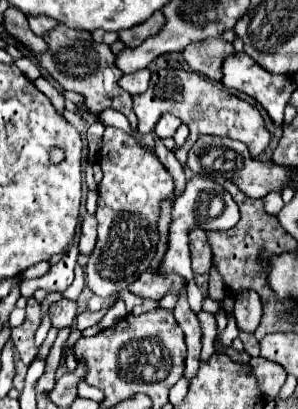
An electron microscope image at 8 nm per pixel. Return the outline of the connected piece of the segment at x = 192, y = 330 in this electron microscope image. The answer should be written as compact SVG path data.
M186 286L180 290L176 308L174 308L174 318L180 324L184 336L186 336L186 346L188 346L188 356L186 356L186 370L184 370L184 378L188 382L192 382L194 374L198 374L198 362L200 362L200 340L202 340L202 330L200 330L200 322L196 318L196 314L192 312L190 304L188 304L188 294L186 294Z

